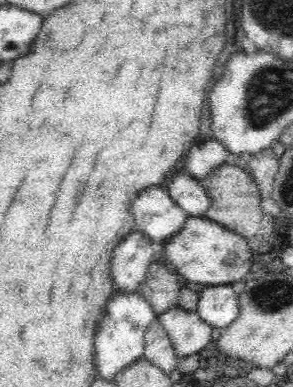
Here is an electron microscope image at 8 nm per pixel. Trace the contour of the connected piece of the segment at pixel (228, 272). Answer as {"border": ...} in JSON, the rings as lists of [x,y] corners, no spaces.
{"border":[[[188,217],[183,228],[164,243],[164,258],[172,264],[175,272],[185,278],[191,287],[230,285],[249,277],[247,268],[254,261],[254,253],[247,241],[224,226],[204,217]]]}

